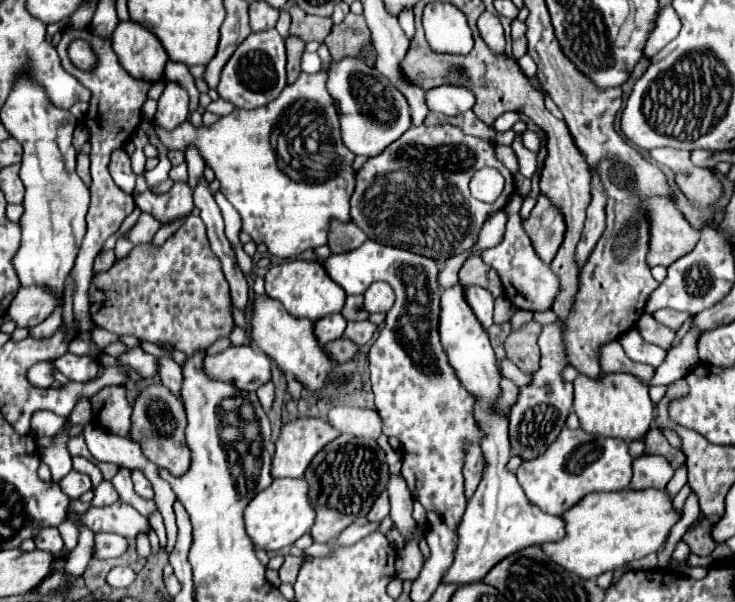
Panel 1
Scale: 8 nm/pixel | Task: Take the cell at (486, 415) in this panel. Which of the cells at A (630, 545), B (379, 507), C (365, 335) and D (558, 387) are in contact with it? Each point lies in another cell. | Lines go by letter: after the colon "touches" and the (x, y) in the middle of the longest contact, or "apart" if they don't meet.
A: touches (561, 537)
B: apart
C: apart
D: touches (508, 433)

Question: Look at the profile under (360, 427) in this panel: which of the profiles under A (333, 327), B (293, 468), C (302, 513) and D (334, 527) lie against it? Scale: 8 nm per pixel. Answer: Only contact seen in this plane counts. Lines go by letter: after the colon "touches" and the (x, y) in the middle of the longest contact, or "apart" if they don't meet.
A: apart
B: touches (332, 426)
C: apart
D: touches (358, 436)

